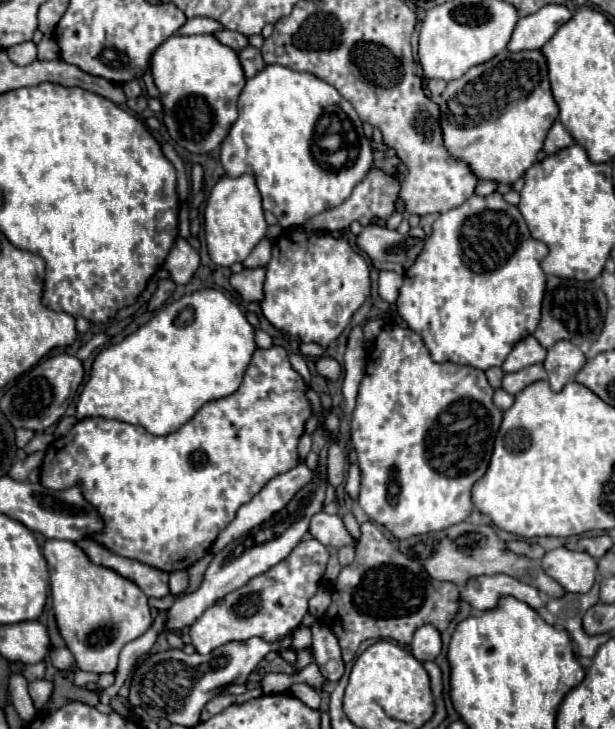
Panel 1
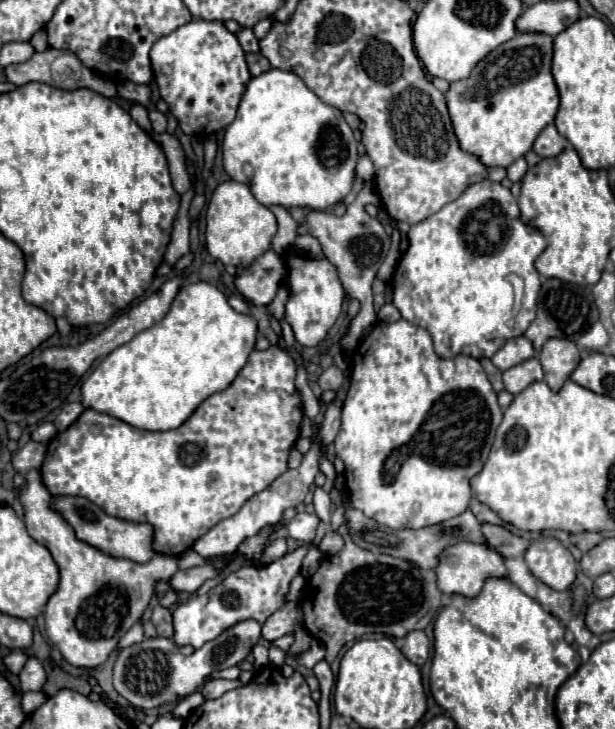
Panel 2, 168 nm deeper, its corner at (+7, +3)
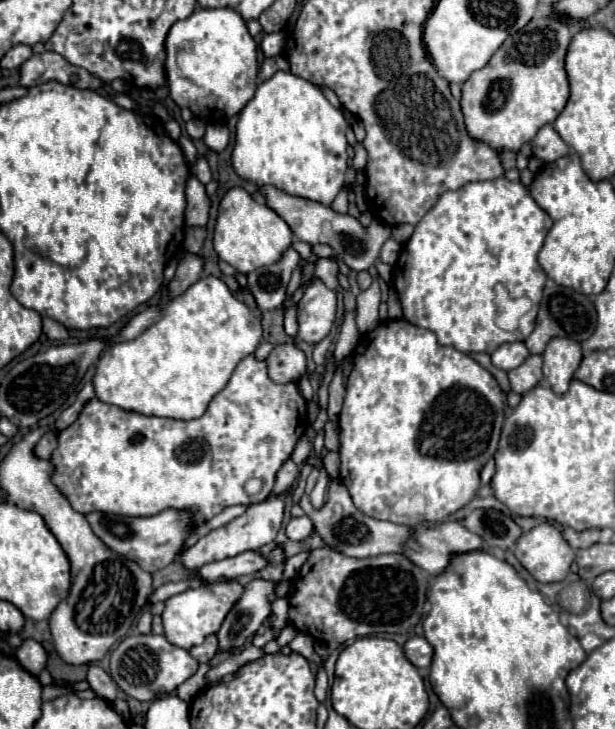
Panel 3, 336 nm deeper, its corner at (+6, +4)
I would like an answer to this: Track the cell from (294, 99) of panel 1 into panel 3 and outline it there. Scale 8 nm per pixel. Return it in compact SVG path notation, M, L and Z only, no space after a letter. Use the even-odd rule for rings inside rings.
M277 72L259 84L253 100L241 110L233 148L235 172L257 184L273 184L279 190L329 206L343 188L347 170L347 122L323 92L291 74Z

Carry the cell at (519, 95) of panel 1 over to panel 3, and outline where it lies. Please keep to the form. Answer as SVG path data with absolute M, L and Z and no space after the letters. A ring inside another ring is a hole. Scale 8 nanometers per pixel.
M535 16L525 28L517 34L511 34L501 48L493 54L485 68L473 72L463 84L461 108L465 114L465 124L475 140L491 144L495 150L513 150L517 152L525 142L533 140L537 130L545 124L555 122L569 98L569 80L565 72L565 54L573 38L573 28L565 22L551 16Z

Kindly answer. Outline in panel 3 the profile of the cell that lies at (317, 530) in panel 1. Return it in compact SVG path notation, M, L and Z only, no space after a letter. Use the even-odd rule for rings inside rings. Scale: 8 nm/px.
M307 516L293 518L293 520L287 524L287 528L285 528L287 538L293 540L293 542L301 542L301 540L309 538L311 532L313 532L313 524L311 524L311 520L309 520Z

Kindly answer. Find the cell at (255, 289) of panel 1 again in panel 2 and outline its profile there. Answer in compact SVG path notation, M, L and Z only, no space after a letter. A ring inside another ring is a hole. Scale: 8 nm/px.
M268 249L252 265L236 275L236 289L254 305L268 305L284 277L284 259Z

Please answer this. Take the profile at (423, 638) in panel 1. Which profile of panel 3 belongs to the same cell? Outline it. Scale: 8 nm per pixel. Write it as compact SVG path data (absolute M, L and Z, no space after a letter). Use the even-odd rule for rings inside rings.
M413 636L413 638L409 638L409 640L405 642L403 648L405 648L405 656L407 656L407 660L409 660L413 666L417 666L417 668L425 668L425 666L431 664L433 648L431 648L431 644L429 644L425 638L421 638L421 636Z

